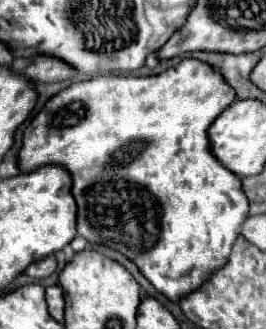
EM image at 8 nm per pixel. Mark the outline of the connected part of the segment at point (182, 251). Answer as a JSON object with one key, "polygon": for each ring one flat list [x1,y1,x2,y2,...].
{"polygon":[[185,58,177,66,157,74,157,76,115,76,115,74,105,74,97,76,93,80,77,82,71,84,69,88,61,90,57,96,53,96,45,108,33,118,33,122,27,126,23,132,23,148,19,152,19,164,23,172,31,172,33,168,45,166,45,164,61,164,65,166,71,176,73,176,73,196,77,200,79,216,77,216,77,234,87,238,89,242,105,244,113,250,119,250,125,254,129,260,133,260,143,276,157,288,157,292,165,294,169,300,177,302,183,294,195,290,205,278,223,266,227,262,227,256,231,252,231,246,235,238,241,232,243,220,249,216,249,198,245,198,245,190,241,190,241,178,227,170,217,156,213,156,211,142,209,142,209,126,215,122,215,118,235,100,235,90,225,82,221,70,195,60,195,58]]}

